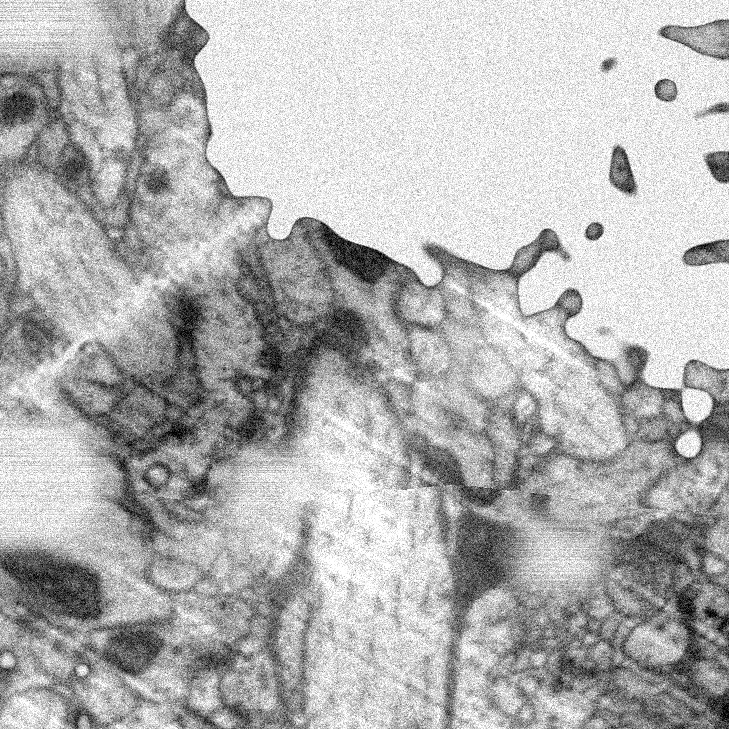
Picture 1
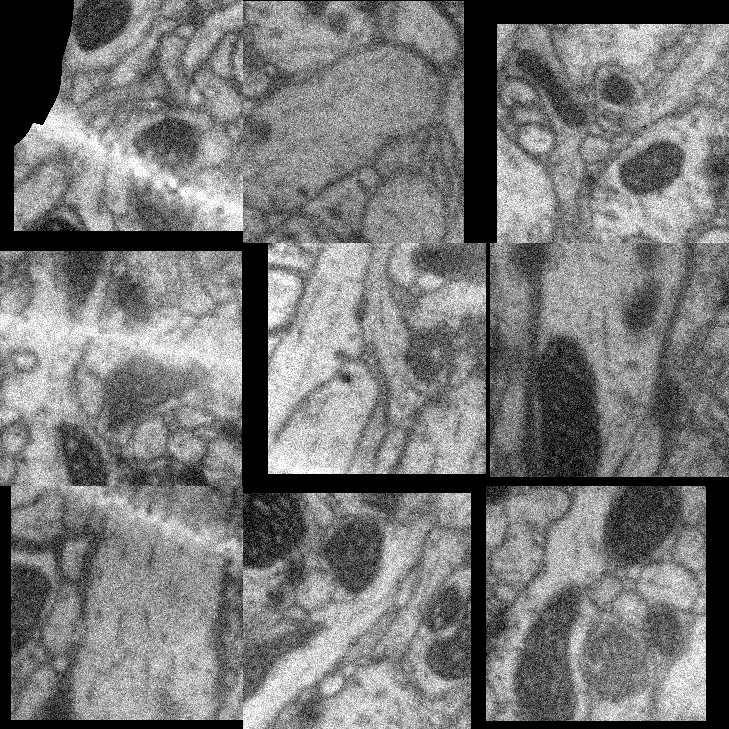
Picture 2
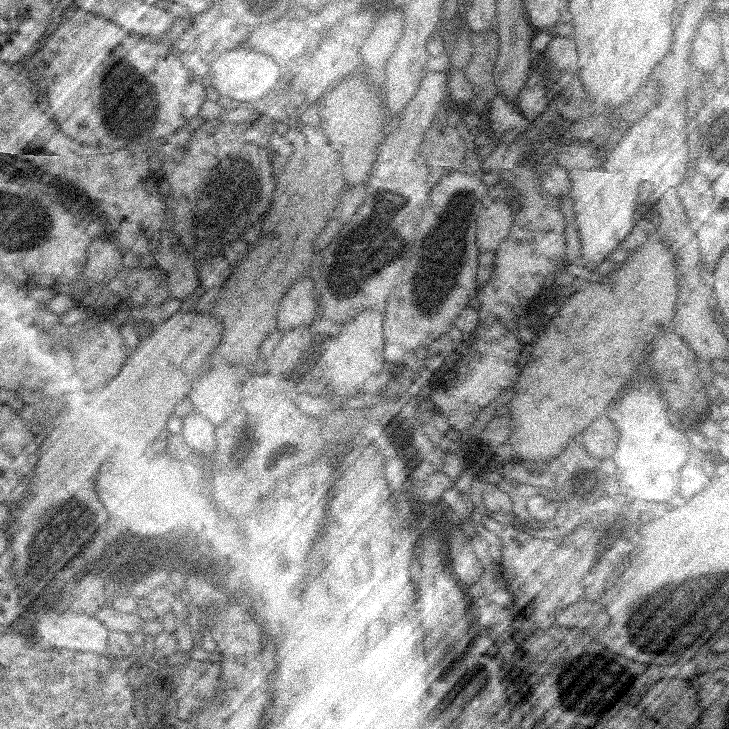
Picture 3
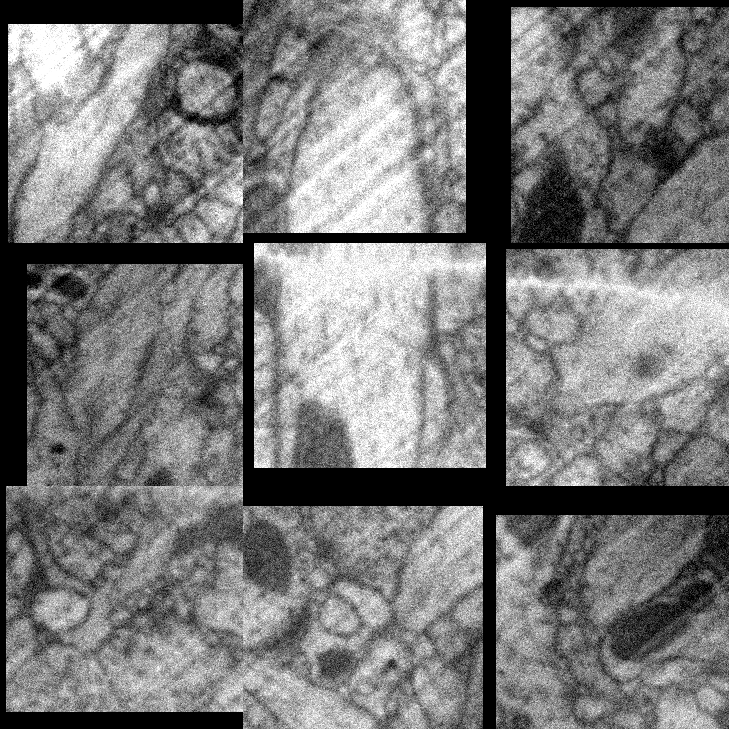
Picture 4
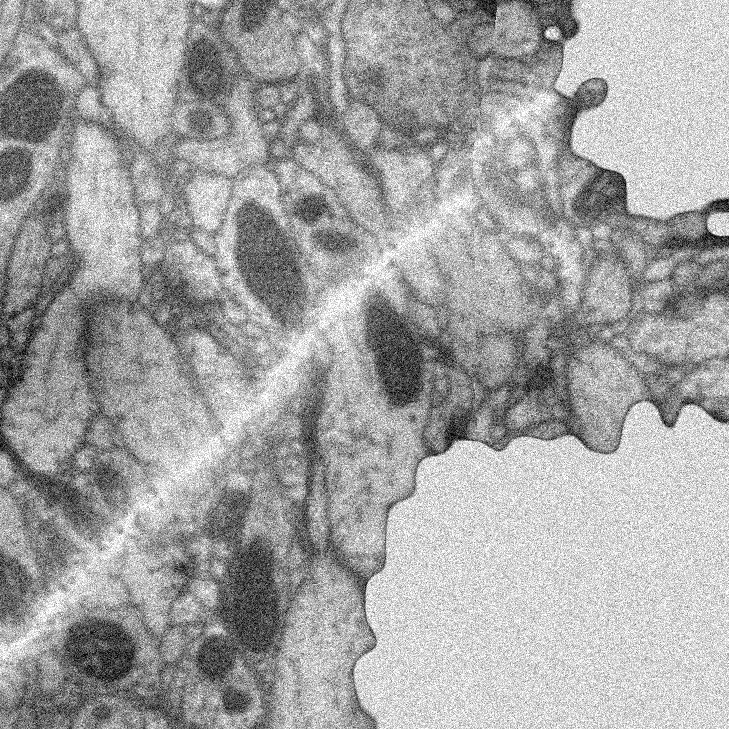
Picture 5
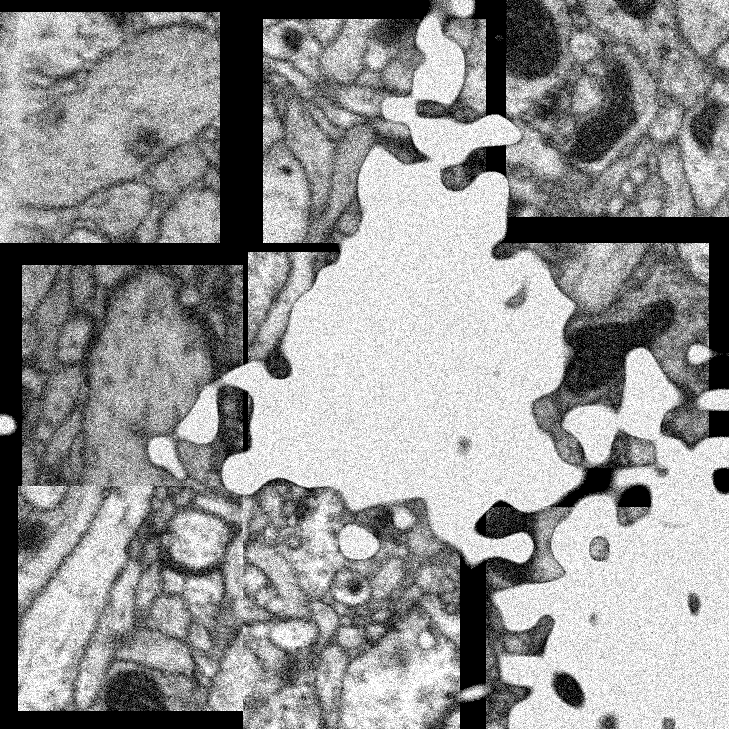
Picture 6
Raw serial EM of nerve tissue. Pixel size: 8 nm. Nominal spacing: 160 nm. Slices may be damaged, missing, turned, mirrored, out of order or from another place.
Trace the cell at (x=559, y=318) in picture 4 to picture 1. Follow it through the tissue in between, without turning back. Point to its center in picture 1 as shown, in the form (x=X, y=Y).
(x=170, y=577)

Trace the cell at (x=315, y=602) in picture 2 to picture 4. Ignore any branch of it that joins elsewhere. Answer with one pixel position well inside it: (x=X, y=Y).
(x=338, y=616)

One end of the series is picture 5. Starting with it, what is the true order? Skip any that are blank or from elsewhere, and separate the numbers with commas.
5, 3, 1, 4, 6, 2

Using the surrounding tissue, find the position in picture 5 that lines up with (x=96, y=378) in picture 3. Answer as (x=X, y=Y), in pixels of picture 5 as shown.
(x=617, y=326)

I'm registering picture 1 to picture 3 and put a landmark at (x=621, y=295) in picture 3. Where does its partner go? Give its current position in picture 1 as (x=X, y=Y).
(x=84, y=271)

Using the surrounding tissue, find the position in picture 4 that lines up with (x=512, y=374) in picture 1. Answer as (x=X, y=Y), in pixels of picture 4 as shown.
(x=453, y=629)

